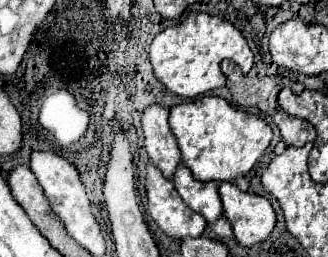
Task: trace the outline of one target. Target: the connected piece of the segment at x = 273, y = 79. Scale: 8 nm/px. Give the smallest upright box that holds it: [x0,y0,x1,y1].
[221,60,303,116]

